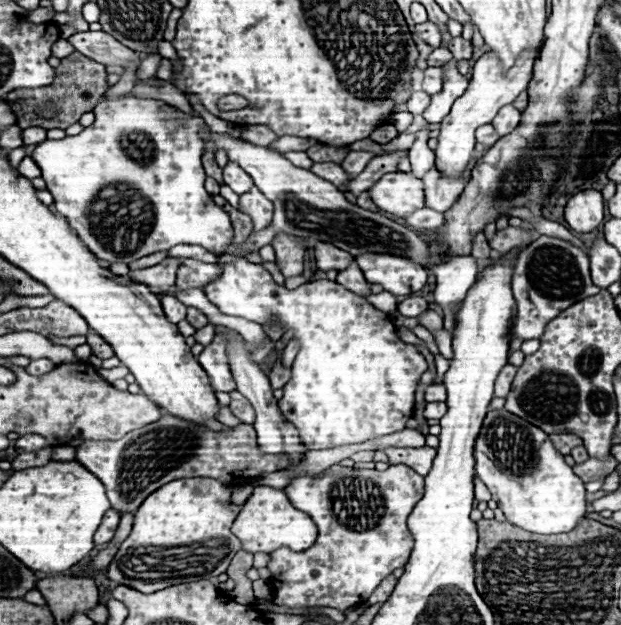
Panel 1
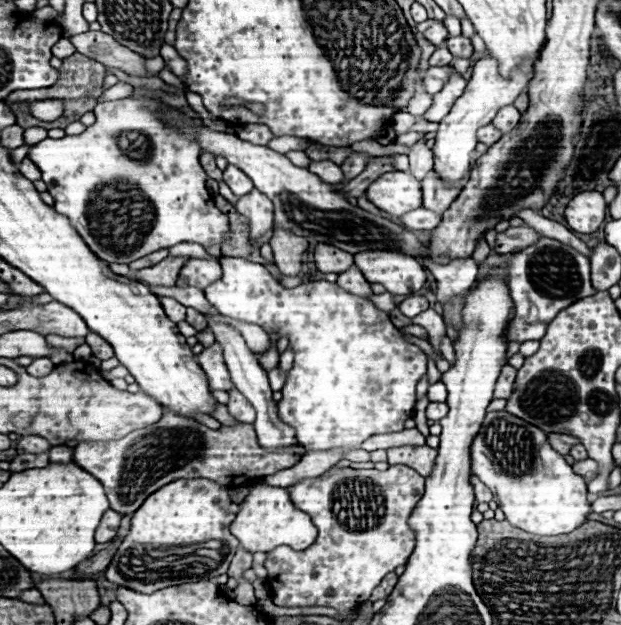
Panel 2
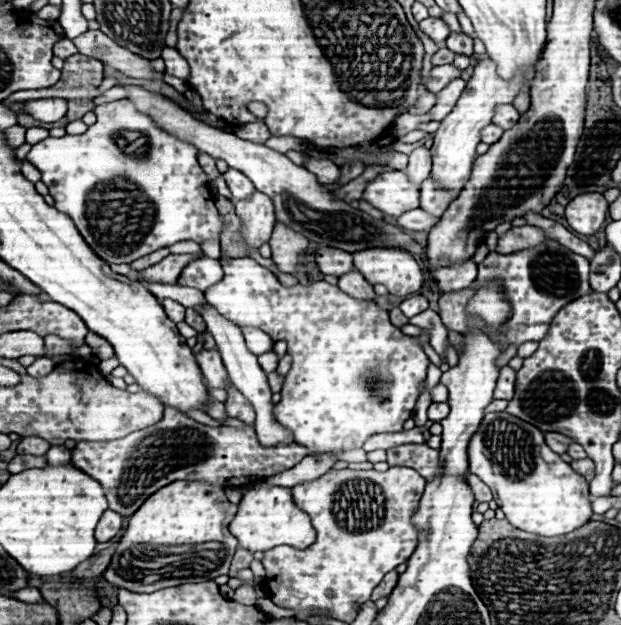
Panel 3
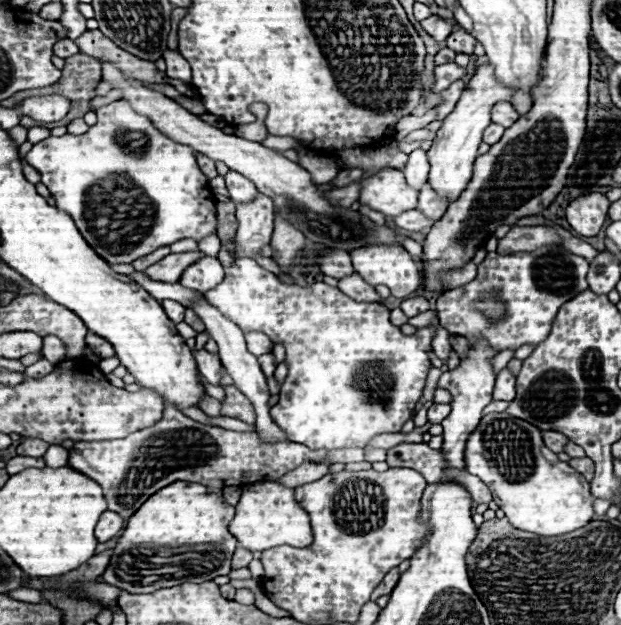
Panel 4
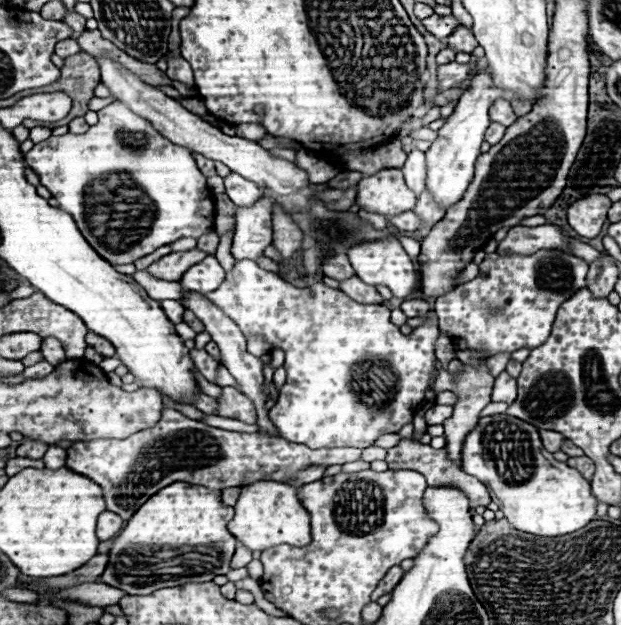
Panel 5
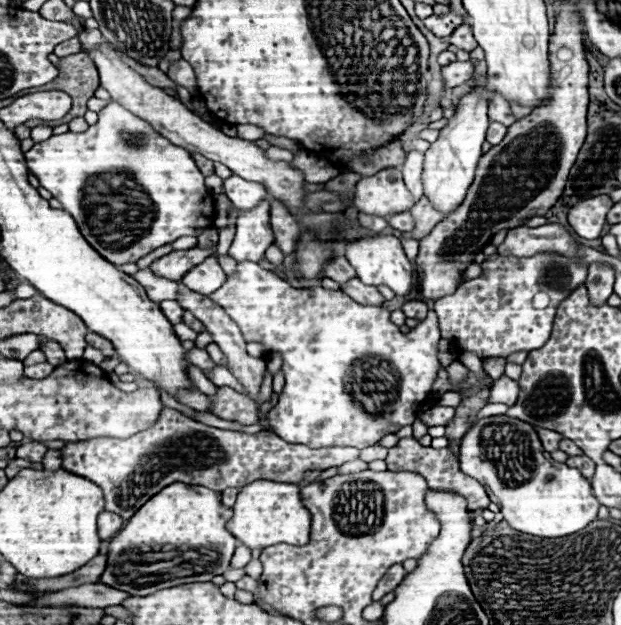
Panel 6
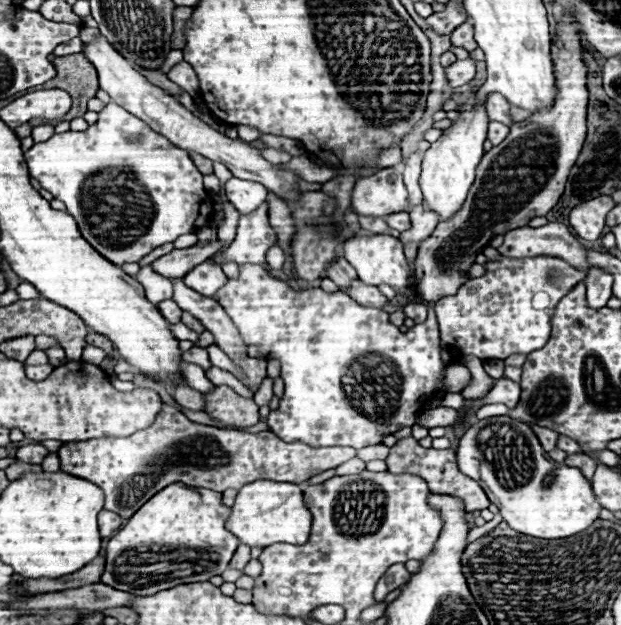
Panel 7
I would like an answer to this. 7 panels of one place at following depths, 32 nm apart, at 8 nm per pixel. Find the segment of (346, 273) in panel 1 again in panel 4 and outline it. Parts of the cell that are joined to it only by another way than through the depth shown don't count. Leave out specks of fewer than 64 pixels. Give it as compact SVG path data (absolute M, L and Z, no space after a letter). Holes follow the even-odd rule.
M354 272L352 276L346 276L344 280L340 280L338 288L340 288L346 296L354 298L356 302L380 302L380 300L382 300L382 298L378 296L378 292L376 292L370 284L364 284L364 280L362 280L356 272ZM362 292L372 292L372 294L362 294Z

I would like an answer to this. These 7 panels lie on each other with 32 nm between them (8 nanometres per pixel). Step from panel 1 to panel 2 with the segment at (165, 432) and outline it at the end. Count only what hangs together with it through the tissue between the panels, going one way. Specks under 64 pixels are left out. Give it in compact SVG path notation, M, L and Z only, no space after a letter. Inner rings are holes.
M164 410L164 416L158 424L134 430L120 440L80 442L74 448L74 464L92 474L96 480L104 482L110 508L126 516L134 514L152 492L174 480L206 478L228 488L244 486L250 480L260 480L292 468L306 452L308 450L302 446L264 452L256 440L252 424L222 426L212 430L192 418L176 416L172 410Z

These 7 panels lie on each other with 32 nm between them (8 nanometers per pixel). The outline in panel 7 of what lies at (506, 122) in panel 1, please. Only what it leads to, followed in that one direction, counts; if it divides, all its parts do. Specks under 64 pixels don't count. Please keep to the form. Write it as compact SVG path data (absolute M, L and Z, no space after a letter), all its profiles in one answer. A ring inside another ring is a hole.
M498 92L496 94L488 94L486 98L486 114L490 120L496 120L496 122L504 122L504 124L512 124L512 118L510 118L510 104L508 100L504 100L504 96L500 96Z

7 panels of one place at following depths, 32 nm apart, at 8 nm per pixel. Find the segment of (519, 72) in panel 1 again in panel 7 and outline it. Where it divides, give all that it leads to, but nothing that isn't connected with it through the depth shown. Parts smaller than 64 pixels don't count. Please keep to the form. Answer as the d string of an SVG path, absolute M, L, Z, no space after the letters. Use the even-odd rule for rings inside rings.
M470 98L460 110L460 118L452 122L452 128L444 130L442 138L424 152L420 188L428 208L432 208L432 212L436 212L442 222L450 220L460 210L460 206L464 206L468 190L474 182L474 170L484 156L482 144L486 140L486 128L488 116L484 104L474 110L474 98Z

